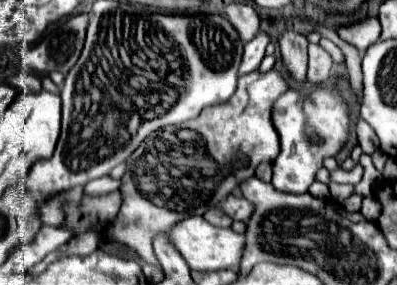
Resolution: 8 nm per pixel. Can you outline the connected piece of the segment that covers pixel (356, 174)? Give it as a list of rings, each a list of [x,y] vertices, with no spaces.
[[[357,164],[355,168],[350,171],[343,170],[341,167],[337,170],[330,172],[331,182],[339,184],[355,184],[360,182],[363,176],[363,168],[360,164]]]

